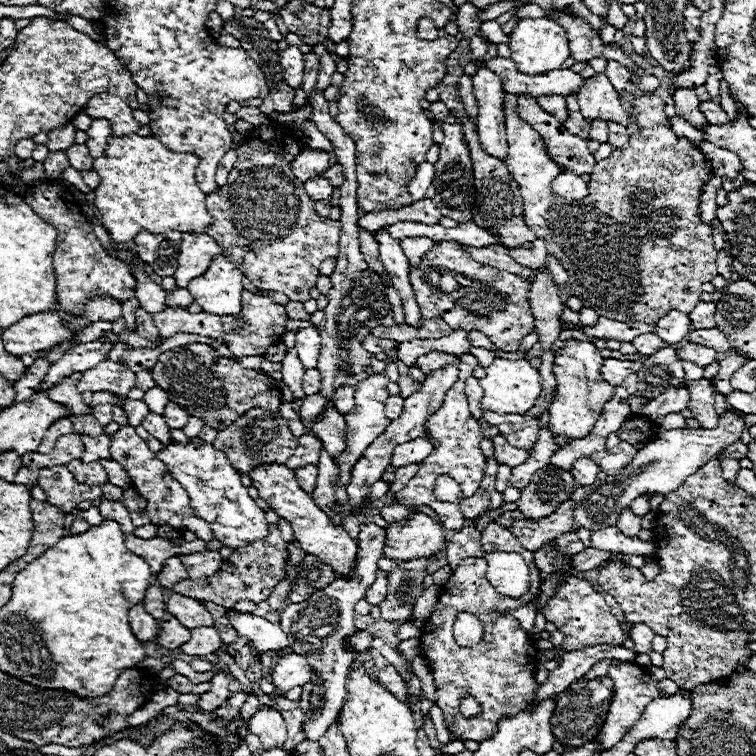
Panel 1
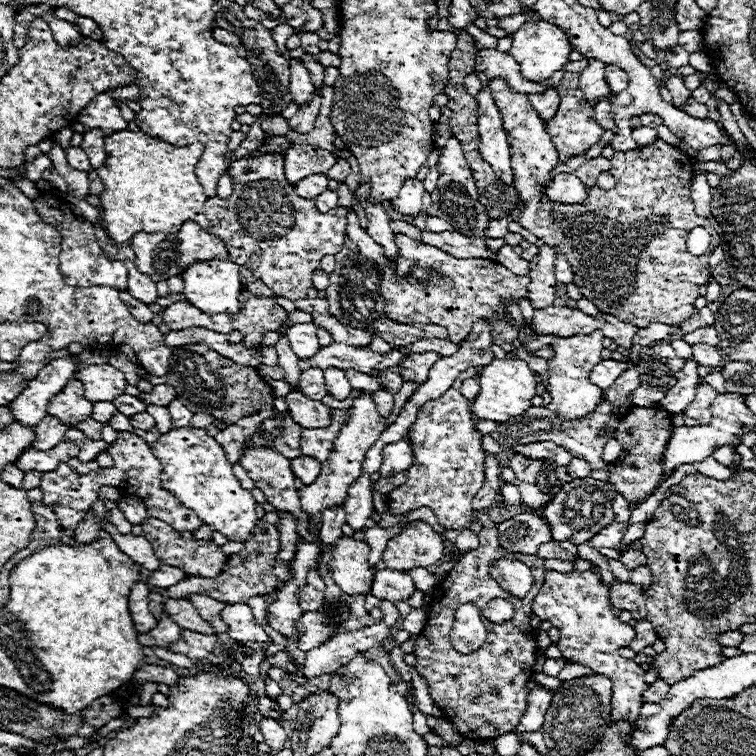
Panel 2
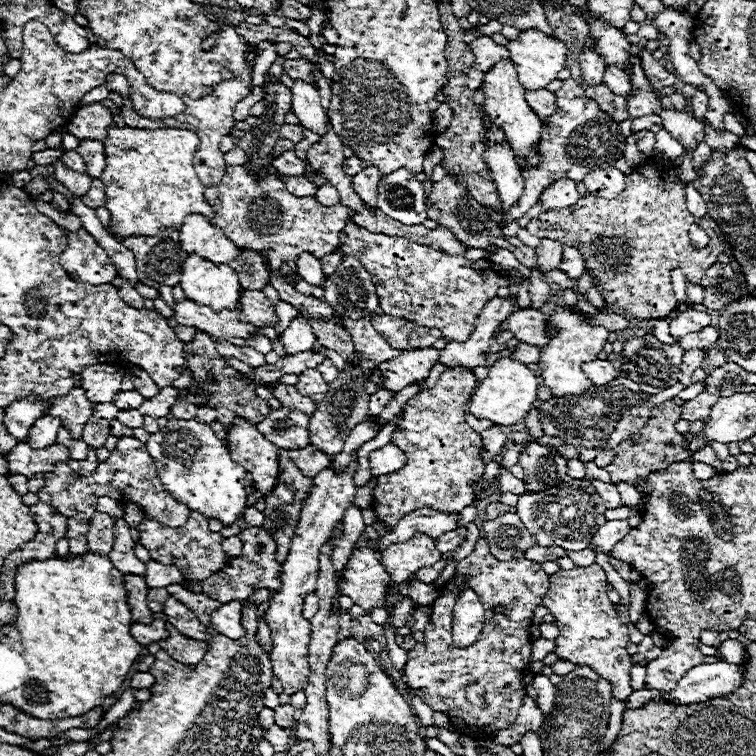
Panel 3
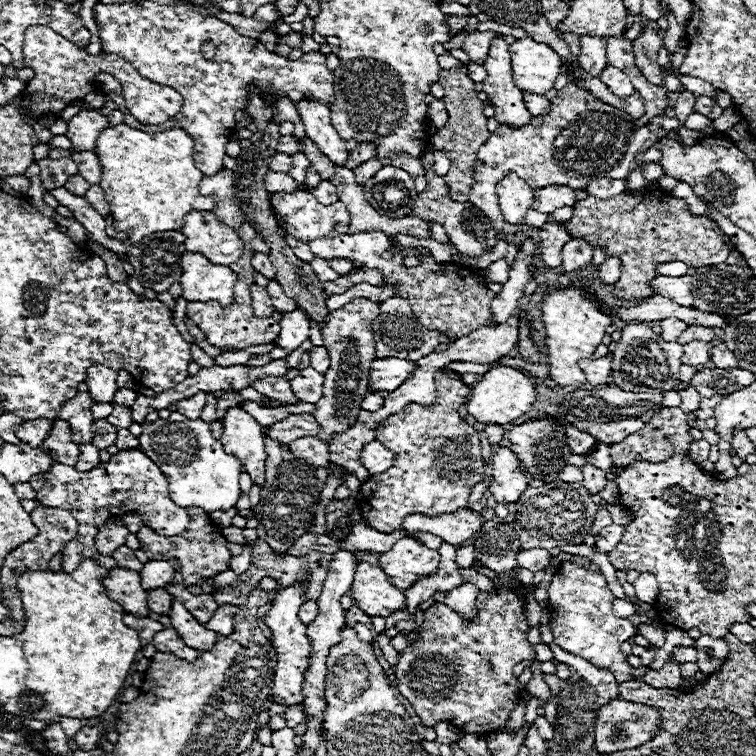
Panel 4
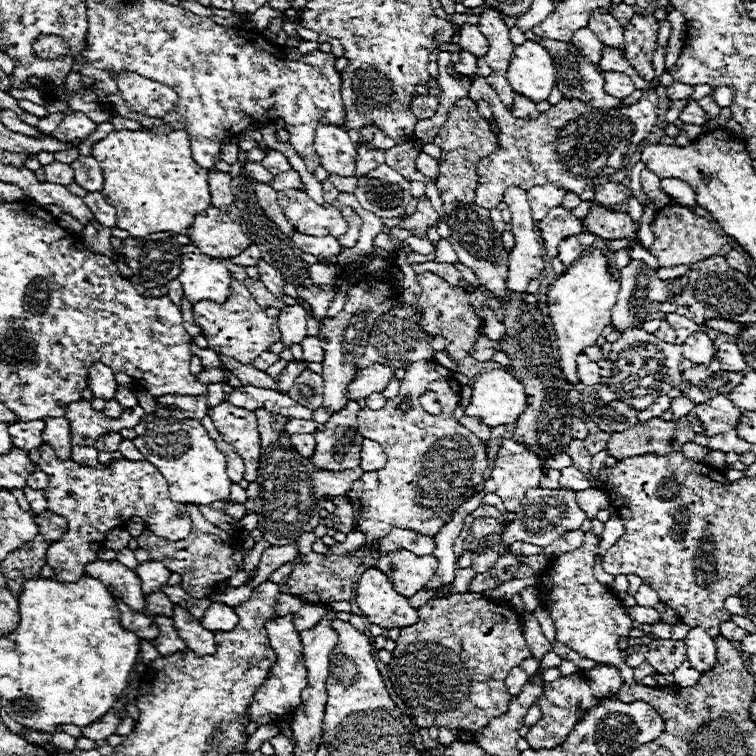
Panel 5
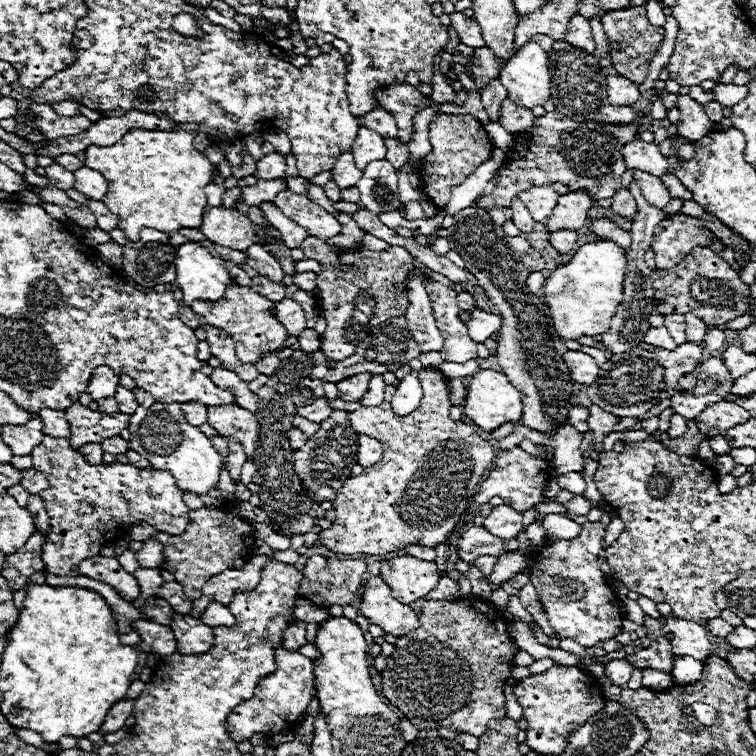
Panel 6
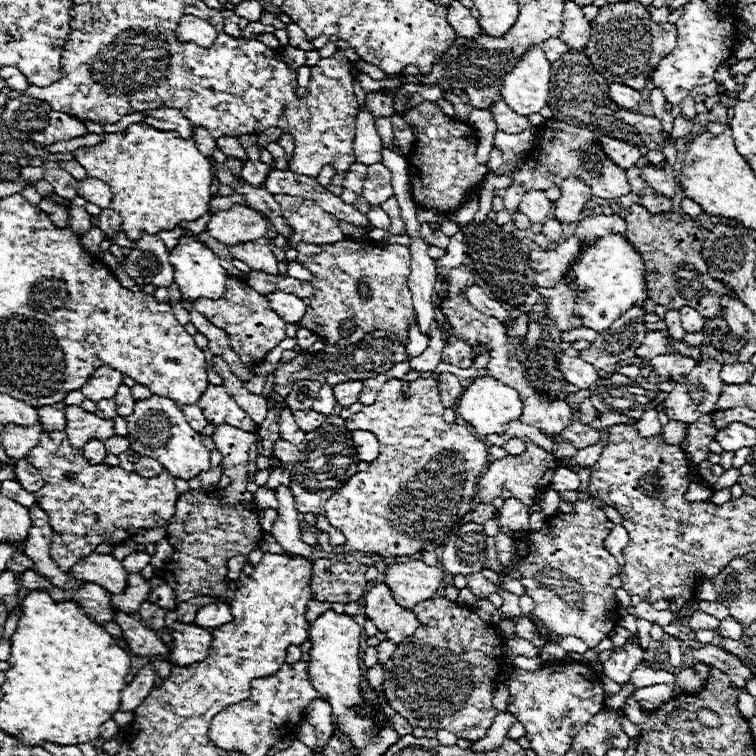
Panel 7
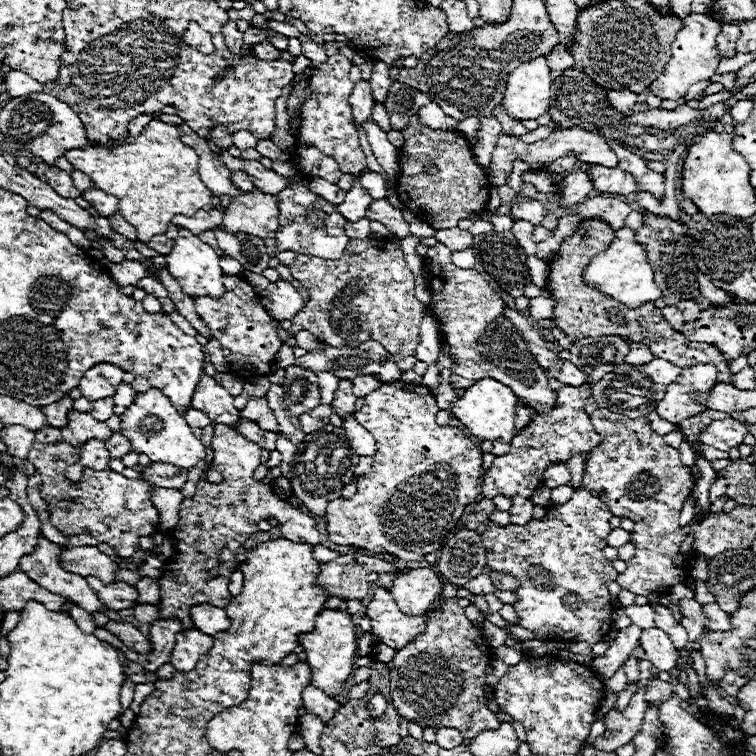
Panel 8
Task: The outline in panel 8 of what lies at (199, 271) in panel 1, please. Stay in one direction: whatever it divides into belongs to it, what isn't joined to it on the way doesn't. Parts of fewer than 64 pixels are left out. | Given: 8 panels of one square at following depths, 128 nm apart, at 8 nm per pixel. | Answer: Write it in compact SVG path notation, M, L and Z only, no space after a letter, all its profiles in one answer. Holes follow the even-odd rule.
M252 190L238 198L232 198L220 228L230 234L244 232L254 234L258 238L266 238L270 232L278 230L276 198L260 190Z

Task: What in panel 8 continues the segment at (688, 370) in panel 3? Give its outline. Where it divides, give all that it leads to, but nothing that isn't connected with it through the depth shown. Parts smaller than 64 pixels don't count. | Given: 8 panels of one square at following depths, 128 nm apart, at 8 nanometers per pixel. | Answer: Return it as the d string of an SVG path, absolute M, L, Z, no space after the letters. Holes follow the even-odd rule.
M682 300L676 306L678 306L678 310L682 310L684 322L694 322L698 318L698 314L700 314L700 306L694 300Z

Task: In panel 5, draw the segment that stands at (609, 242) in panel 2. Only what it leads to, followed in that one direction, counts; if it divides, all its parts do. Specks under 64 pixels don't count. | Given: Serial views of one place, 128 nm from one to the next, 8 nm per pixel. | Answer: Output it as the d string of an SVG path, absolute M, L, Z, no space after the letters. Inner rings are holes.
M486 10L480 16L480 24L478 28L482 30L482 34L486 34L488 38L488 52L486 52L486 62L492 68L492 74L486 78L490 86L494 86L494 92L500 96L502 104L512 110L512 102L516 92L512 90L512 86L506 80L506 72L508 72L508 64L512 58L512 50L514 44L508 38L508 28L502 22L502 16L496 10ZM592 200L592 210L582 218L584 232L596 234L604 240L628 240L628 250L634 248L634 240L638 238L638 226L630 218L628 212L608 210L606 206ZM666 204L660 208L652 222L652 232L654 232L654 242L648 248L648 252L660 262L662 268L672 268L680 264L694 264L698 260L706 260L710 256L726 256L732 248L726 244L722 236L718 236L712 228L714 224L708 222L702 216L696 216L690 208L680 206L680 204Z

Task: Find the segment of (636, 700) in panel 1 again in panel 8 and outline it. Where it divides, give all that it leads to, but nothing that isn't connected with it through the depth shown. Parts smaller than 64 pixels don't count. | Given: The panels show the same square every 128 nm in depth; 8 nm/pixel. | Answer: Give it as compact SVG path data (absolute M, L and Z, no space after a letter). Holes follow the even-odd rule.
M574 490L572 498L566 504L552 504L542 520L530 520L526 526L494 526L488 524L482 534L482 544L486 546L486 562L492 570L502 570L522 582L522 588L516 592L518 602L514 604L520 626L534 632L538 640L574 640L574 642L590 642L596 644L606 638L612 630L612 594L608 584L616 580L618 572L612 562L604 558L602 550L606 546L606 538L610 534L610 518L612 512L608 506L592 496L588 490Z

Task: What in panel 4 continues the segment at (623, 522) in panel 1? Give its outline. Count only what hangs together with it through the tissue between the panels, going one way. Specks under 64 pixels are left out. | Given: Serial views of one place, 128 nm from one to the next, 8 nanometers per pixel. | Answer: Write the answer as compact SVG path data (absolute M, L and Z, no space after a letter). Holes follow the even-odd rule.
M582 466L582 472L584 472L584 486L590 490L590 492L602 492L604 486L606 486L606 474L600 470L600 468L594 468L594 466Z

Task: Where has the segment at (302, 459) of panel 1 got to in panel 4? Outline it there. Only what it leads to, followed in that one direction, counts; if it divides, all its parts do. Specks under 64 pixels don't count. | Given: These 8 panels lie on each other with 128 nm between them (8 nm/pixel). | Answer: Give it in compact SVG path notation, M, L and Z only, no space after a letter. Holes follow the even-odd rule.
M354 298L340 310L334 310L326 320L326 326L320 330L324 344L330 354L330 370L324 374L324 394L316 404L314 418L320 424L318 438L322 442L330 442L334 434L346 432L358 418L362 410L360 404L368 394L368 380L370 380L370 364L376 360L376 342L372 332L372 322L378 314L378 304L366 298Z

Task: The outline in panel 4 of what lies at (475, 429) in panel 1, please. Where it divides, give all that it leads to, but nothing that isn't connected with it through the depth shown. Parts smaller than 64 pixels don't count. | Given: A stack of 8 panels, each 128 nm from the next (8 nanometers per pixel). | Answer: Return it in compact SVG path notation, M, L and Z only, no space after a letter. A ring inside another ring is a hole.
M440 370L434 380L436 402L432 406L404 406L378 428L378 442L394 450L396 462L380 476L370 476L358 492L360 512L366 524L378 532L394 532L402 518L414 512L446 514L466 508L474 484L484 476L480 436L458 414L458 408L468 400L470 386L452 370Z

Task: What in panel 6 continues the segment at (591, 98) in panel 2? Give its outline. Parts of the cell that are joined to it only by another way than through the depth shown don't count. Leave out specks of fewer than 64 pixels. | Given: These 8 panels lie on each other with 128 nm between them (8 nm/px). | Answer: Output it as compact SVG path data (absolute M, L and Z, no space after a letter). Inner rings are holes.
M574 16L570 20L570 28L566 32L566 42L570 42L572 46L578 46L586 52L594 52L596 50L596 42L594 42L594 36L592 36L592 28L588 24L586 18L582 16Z

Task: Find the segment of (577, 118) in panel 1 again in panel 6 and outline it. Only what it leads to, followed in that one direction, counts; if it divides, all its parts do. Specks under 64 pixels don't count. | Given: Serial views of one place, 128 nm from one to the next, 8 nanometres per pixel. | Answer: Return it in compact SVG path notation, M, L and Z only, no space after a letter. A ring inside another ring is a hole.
M492 80L484 84L482 88L482 106L488 112L492 122L500 122L500 106L506 100L506 88L500 84L500 80ZM546 112L534 120L534 126L524 134L514 134L520 140L514 140L508 160L496 170L498 186L492 194L478 200L478 206L492 210L494 206L506 208L512 198L530 186L550 186L562 182L570 190L584 190L592 200L610 198L614 190L622 188L620 178L626 170L626 160L622 156L622 146L634 142L640 136L640 126L644 122L644 112L640 112L634 124L604 124L598 120L576 122L570 116Z

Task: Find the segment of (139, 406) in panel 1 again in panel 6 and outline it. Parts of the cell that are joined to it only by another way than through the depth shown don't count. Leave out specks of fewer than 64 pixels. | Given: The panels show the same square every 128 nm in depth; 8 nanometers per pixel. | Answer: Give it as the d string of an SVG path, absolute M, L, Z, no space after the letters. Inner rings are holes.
M118 386L114 398L118 398L118 408L120 408L120 412L124 412L124 414L134 414L134 412L136 412L138 402L136 402L132 390L128 390L128 388L124 388L124 386Z

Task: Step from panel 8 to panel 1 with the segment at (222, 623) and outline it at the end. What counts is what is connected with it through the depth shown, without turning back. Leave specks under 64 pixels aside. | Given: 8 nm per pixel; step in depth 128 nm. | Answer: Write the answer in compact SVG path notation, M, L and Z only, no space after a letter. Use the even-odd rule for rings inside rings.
M234 612L230 616L230 622L236 628L236 632L242 638L246 638L250 644L254 644L260 652L264 652L264 650L282 650L282 648L290 646L290 638L284 634L284 630L278 624L268 622L260 616Z

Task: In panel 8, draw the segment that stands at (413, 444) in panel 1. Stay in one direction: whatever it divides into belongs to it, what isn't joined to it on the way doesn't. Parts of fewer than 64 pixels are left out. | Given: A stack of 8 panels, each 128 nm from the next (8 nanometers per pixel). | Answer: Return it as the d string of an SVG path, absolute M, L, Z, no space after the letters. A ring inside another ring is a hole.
M346 418L344 430L346 430L346 438L356 454L360 454L360 456L374 456L376 454L374 436L368 430L364 430L362 426L358 426L358 422L354 422L354 418Z

